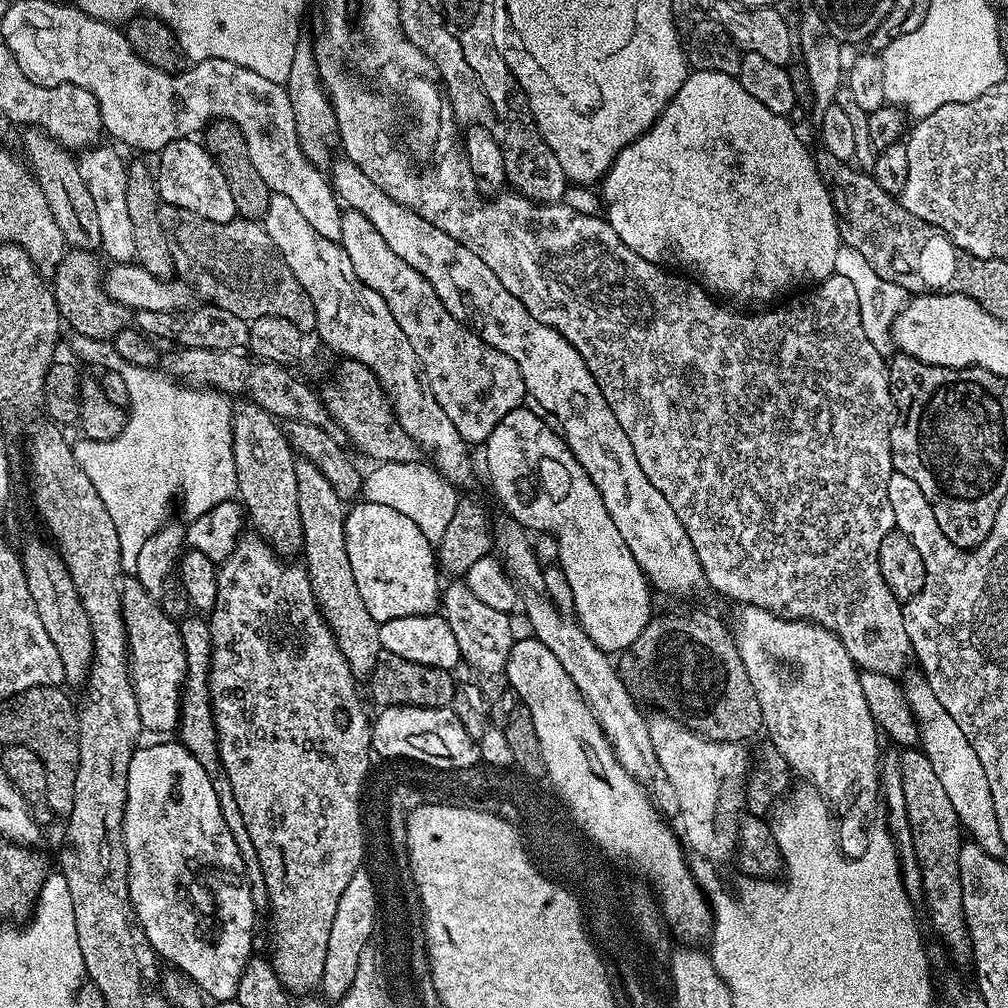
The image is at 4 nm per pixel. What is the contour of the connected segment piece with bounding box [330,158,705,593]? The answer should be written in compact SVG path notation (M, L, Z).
M336 158L331 161L331 168L330 183L341 205L366 217L370 226L374 226L374 230L378 230L378 234L386 238L386 246L390 246L390 250L394 250L394 254L398 254L398 258L402 258L406 266L414 266L414 270L418 270L418 274L422 274L430 282L430 286L434 286L434 292L438 294L442 306L446 306L446 310L450 310L454 318L458 318L472 331L477 332L491 348L506 354L506 358L514 358L524 379L525 393L531 399L533 396L541 404L539 407L558 425L559 431L568 441L568 449L574 453L576 461L584 468L585 477L590 481L591 487L598 494L602 494L602 502L606 502L606 510L610 518L614 518L614 526L618 526L622 542L626 542L630 554L634 554L651 587L657 593L692 592L699 584L703 585L704 571L698 562L694 542L690 542L690 534L686 534L686 526L678 522L678 514L674 514L670 502L662 498L654 482L650 482L642 466L638 466L634 446L630 446L626 430L618 426L618 418L614 418L614 410L610 410L582 354L578 354L578 350L574 350L574 346L570 346L570 342L562 338L558 330L538 322L538 318L534 318L534 314L530 314L530 310L526 310L526 306L522 306L522 302L518 302L518 298L514 298L514 294L510 294L510 290L506 290L506 286L498 282L498 274L494 274L494 270L490 270L490 266L486 266L486 262L482 262L478 254L466 250L462 242L454 242L450 234L442 234L438 226L430 226L426 218L414 214L414 210L402 206L394 198L378 190L378 186L374 186L374 182L370 182L370 178L366 178L366 174L362 174L362 170L354 162L346 158Z

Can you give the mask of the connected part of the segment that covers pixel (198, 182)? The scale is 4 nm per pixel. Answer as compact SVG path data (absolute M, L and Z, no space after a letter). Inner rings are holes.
M199 139L172 140L170 146L160 148L158 154L160 161L154 164L154 175L163 203L190 210L190 214L198 214L203 220L210 222L230 222L237 219L236 203L230 194L230 186L226 186L222 170L218 170L214 158L210 158Z

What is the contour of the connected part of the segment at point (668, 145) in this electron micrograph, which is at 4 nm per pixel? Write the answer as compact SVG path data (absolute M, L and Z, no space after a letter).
M714 70L689 71L678 94L674 94L671 102L664 107L662 115L634 143L626 145L616 155L616 161L609 166L602 181L602 187L604 187L602 208L606 213L608 225L612 227L614 234L618 234L618 238L622 238L622 242L626 242L626 246L630 246L630 250L634 250L634 254L661 266L675 266L689 273L696 272L692 273L695 279L709 293L725 301L733 300L733 302L728 302L736 306L744 306L740 304L768 306L775 301L772 300L775 296L783 297L785 295L783 292L792 283L812 286L826 279L827 276L835 273L835 258L842 245L840 227L836 221L832 195L829 194L828 185L821 178L820 171L816 169L813 153L811 151L808 153L807 146L800 141L800 136L792 129L790 121L792 120L788 116L771 113L766 106L762 106L761 102L743 89L737 77Z

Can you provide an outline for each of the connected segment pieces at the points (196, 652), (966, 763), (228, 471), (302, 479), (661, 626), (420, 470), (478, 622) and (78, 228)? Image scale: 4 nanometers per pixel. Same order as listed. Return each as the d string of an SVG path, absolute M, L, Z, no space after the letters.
M189 614L189 615L183 617L183 619L181 619L179 621L179 625L180 625L180 637L182 638L182 646L186 650L186 670L188 672L184 676L184 687L182 689L182 695L180 697L180 722L179 722L179 725L178 725L178 733L180 732L180 736L178 736L178 740L179 740L179 743L184 745L184 748L186 750L190 750L190 754L194 754L194 758L198 758L198 762L202 762L202 766L206 770L206 774L208 776L211 776L212 779L213 779L213 784L215 786L215 792L219 796L219 805L222 806L223 818L226 820L226 824L230 828L230 832L232 833L232 835L234 837L234 842L236 842L237 845L238 845L238 850L239 850L240 857L243 860L243 866L244 866L243 873L244 873L245 881L248 885L248 889L251 892L251 902L255 904L255 906L257 908L257 911L262 912L262 911L265 911L268 908L268 904L269 904L269 894L268 894L268 891L266 890L265 875L262 874L262 868L260 867L260 865L258 863L257 850L255 850L254 844L252 842L250 842L250 834L247 833L245 823L242 819L242 814L240 814L239 811L238 811L238 802L236 802L235 799L234 799L234 794L233 794L233 791L231 789L230 782L226 777L224 777L224 769L221 768L221 766L220 766L220 751L218 750L218 742L216 741L216 723L214 722L214 718L212 717L212 695L210 694L210 686L208 685L208 675L210 674L210 662L212 661L212 635L210 634L210 630L208 629L208 620L205 619L205 617L203 615L200 615L200 614Z
M922 674L905 675L902 680L905 700L916 718L919 728L919 745L930 758L930 766L934 766L934 774L938 774L942 787L950 798L950 806L954 806L954 814L960 820L960 827L970 835L971 843L982 846L986 854L1003 857L1006 845L1002 842L1002 834L998 830L998 818L994 814L994 798L990 798L990 784L986 782L986 772L982 770L982 762L978 762L978 754L962 734L962 726L946 714L946 706L934 698L934 690L928 685L928 679Z
M78 335L71 339L77 361L105 364L107 371L122 374L126 382L128 421L123 430L112 440L77 439L72 453L86 478L94 482L98 498L102 498L114 520L120 563L128 566L138 558L142 542L169 519L172 499L179 492L189 521L237 495L232 449L234 406L229 397L219 392L187 388L159 371L124 361L112 342Z
M297 459L294 474L298 478L298 506L304 534L302 563L308 570L314 598L353 676L371 677L382 650L380 625L370 618L370 610L366 610L366 602L362 602L362 594L358 594L358 582L354 582L354 570L350 570L350 558L346 554L345 501L334 494L334 486L330 486L326 474L322 474L314 462Z
M680 612L677 616L653 615L647 626L634 638L634 642L618 660L618 671L625 681L633 685L644 684L644 692L669 716L675 716L681 724L708 740L723 744L748 742L751 736L761 735L764 727L762 706L758 694L754 694L754 682L742 666L738 646L730 631L716 616L708 612Z
M426 462L377 463L370 474L367 473L362 489L367 503L391 506L404 514L425 534L428 541L439 543L447 523L454 518L459 495L457 489Z
M448 582L442 588L442 615L454 630L454 638L458 638L460 658L465 665L468 663L484 676L496 676L499 672L501 675L507 669L514 643L509 613L486 606L470 591L467 582Z
M28 126L23 132L25 152L23 155L26 157L26 164L38 182L42 194L46 194L50 214L54 214L54 222L58 222L58 230L62 230L65 245L69 249L96 252L100 246L102 233L98 230L94 198L90 195L86 182L82 182L82 170L77 157L54 138L50 138L50 134L46 134L41 128Z

